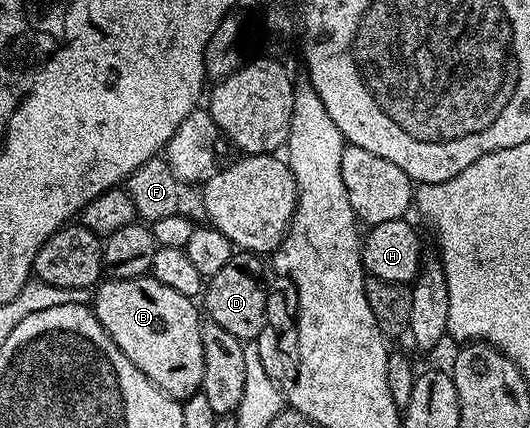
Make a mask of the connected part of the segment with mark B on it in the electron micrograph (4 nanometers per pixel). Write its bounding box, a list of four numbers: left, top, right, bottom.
[93,277,205,403]

